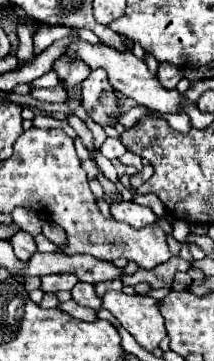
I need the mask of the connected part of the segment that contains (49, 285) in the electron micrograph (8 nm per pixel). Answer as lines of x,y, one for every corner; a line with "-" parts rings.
49,274
43,276
43,292
59,292
59,290
71,290
79,280
75,274

